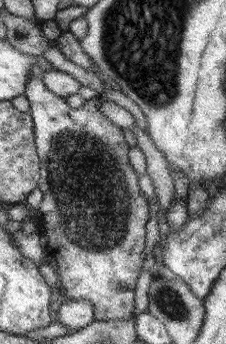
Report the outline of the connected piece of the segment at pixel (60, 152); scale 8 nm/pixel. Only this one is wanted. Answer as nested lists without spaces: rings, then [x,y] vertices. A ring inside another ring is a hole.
[[[34,71],[27,78],[27,86],[25,86],[24,95],[28,100],[28,115],[32,118],[34,145],[39,161],[38,189],[42,192],[42,201],[37,208],[39,212],[38,226],[39,233],[42,235],[42,240],[51,258],[55,260],[57,265],[56,276],[58,279],[58,286],[61,288],[65,300],[71,301],[87,301],[93,309],[93,319],[95,321],[127,321],[131,319],[133,313],[135,286],[141,270],[143,270],[143,260],[145,258],[145,245],[143,245],[145,236],[145,222],[149,216],[149,206],[147,199],[143,197],[139,187],[137,186],[137,175],[128,163],[127,150],[129,149],[127,143],[123,139],[121,129],[115,126],[110,120],[107,120],[98,111],[97,105],[105,99],[101,97],[93,97],[87,99],[84,105],[79,109],[73,109],[65,103],[65,99],[55,96],[52,92],[45,89],[42,78],[39,72]]]

